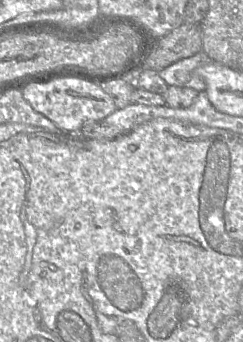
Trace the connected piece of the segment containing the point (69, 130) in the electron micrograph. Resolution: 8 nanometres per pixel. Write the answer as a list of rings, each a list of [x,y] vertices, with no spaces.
[[[61,77],[45,83],[32,83],[22,90],[23,98],[37,112],[67,134],[78,134],[85,122],[102,121],[117,110],[112,98],[100,84],[80,78]]]

